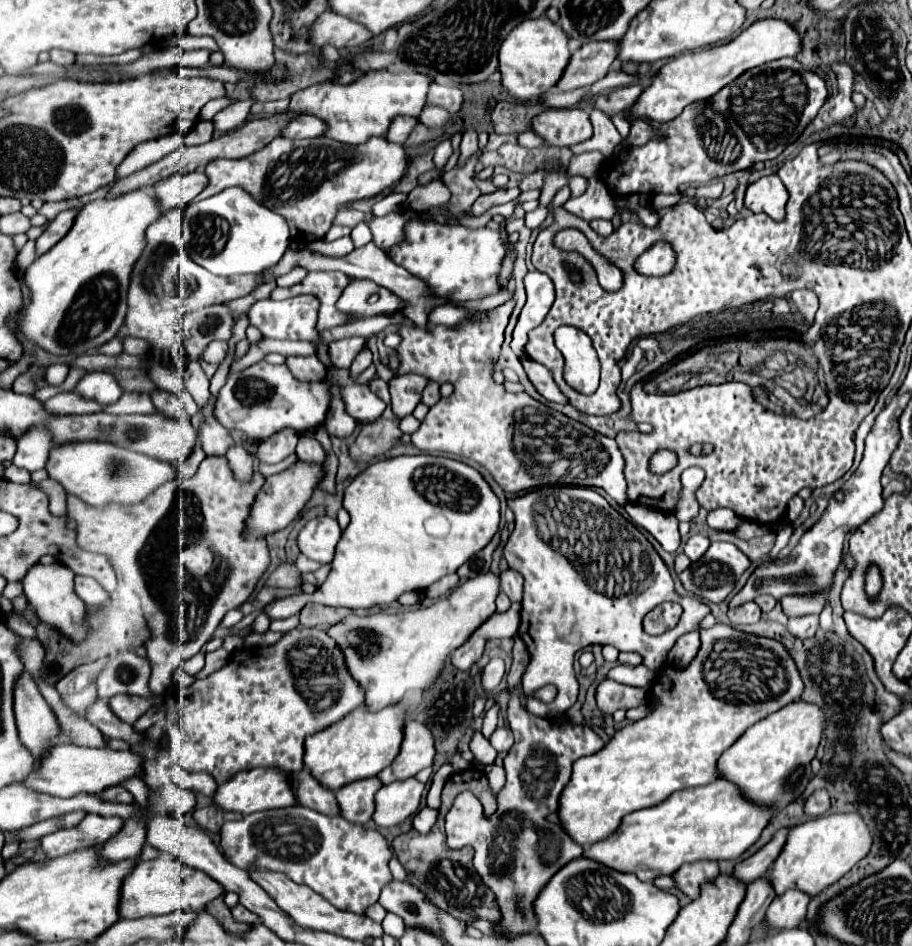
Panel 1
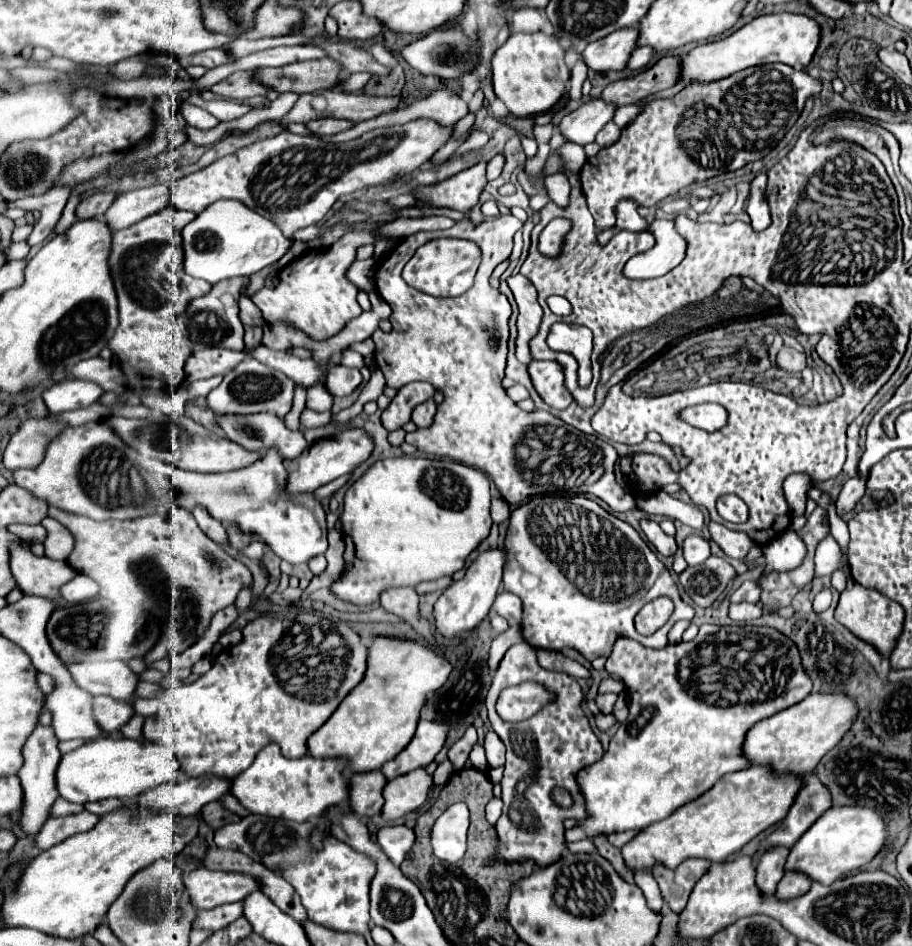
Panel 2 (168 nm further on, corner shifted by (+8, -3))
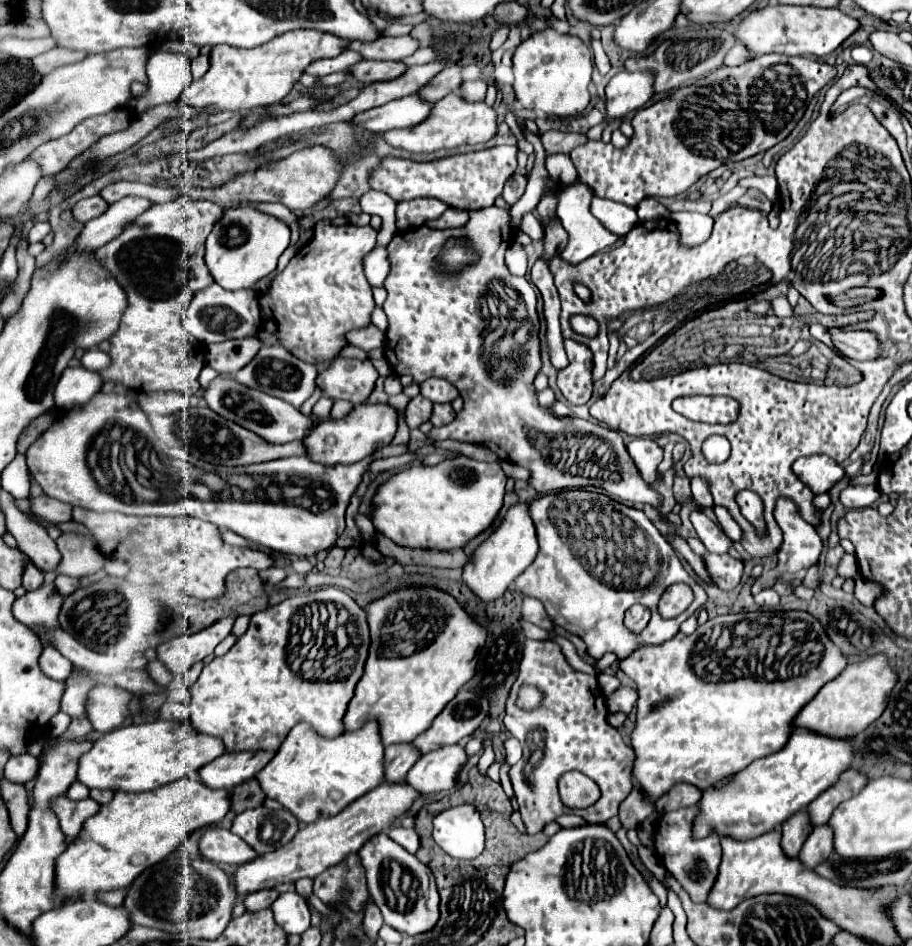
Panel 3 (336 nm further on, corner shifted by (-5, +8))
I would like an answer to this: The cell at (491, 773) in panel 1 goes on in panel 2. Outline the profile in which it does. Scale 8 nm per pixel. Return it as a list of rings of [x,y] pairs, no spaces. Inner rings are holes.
[[[494,797],[494,799],[486,805],[486,819],[488,819],[492,825],[496,825],[496,821],[500,819],[500,815],[502,815],[502,801]]]

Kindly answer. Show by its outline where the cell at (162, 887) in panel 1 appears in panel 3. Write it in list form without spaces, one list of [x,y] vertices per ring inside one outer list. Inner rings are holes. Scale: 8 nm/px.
[[[383,782],[379,788],[371,790],[371,794],[365,794],[363,798],[359,798],[359,802],[351,802],[351,806],[347,806],[347,810],[341,810],[339,814],[335,814],[331,818],[319,818],[317,822],[307,824],[305,828],[301,828],[295,834],[295,838],[289,844],[285,844],[273,852],[261,854],[251,862],[239,864],[231,876],[231,886],[239,896],[243,896],[243,894],[265,890],[265,888],[275,888],[277,884],[295,882],[305,876],[315,878],[325,868],[339,864],[347,854],[359,852],[359,848],[371,836],[375,836],[381,830],[387,830],[395,818],[399,818],[401,814],[405,814],[409,810],[409,806],[413,804],[413,800],[417,796],[419,794],[415,790],[411,790],[411,786],[407,786],[407,784]]]

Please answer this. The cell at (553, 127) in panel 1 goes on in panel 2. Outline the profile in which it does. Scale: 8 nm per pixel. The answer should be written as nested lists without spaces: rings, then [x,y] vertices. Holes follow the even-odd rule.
[[[602,97],[590,99],[580,109],[566,115],[560,123],[560,133],[578,145],[588,145],[596,139],[600,129],[612,121],[618,105],[604,101]]]

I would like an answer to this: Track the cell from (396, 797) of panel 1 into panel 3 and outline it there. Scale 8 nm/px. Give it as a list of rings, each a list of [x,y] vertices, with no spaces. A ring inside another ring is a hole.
[[[445,746],[423,754],[419,762],[407,772],[405,782],[419,790],[419,794],[433,794],[451,790],[455,786],[461,766],[467,762],[467,754],[461,746]]]

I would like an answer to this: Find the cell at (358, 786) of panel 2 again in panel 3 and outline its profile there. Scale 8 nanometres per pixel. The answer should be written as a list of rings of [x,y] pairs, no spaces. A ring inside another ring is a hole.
[[[393,744],[385,748],[385,782],[403,784],[407,770],[419,760],[419,752],[411,744]]]

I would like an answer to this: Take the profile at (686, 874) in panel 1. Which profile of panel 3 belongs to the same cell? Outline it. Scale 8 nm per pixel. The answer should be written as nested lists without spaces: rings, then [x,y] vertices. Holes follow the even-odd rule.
[[[697,806],[681,808],[675,812],[667,812],[659,818],[657,830],[655,830],[655,850],[659,858],[663,860],[665,868],[675,876],[675,880],[683,886],[683,890],[691,896],[693,902],[705,902],[707,894],[717,878],[717,868],[721,862],[721,844],[719,836],[693,840],[691,838],[691,822],[697,814]]]

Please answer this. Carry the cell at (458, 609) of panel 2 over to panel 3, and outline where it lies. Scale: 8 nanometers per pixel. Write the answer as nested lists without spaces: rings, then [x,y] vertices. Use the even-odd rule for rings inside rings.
[[[515,504],[503,518],[503,524],[475,550],[469,564],[463,568],[463,582],[467,588],[481,598],[481,602],[493,602],[505,594],[509,584],[535,560],[537,538],[535,526],[529,518],[527,504]]]

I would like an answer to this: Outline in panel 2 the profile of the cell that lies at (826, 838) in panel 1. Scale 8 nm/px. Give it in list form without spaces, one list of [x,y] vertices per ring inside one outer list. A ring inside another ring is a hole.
[[[836,805],[828,809],[828,813],[824,813],[790,849],[786,869],[808,873],[810,879],[830,885],[848,871],[868,865],[886,843],[886,833],[886,821],[876,809],[862,805]]]

